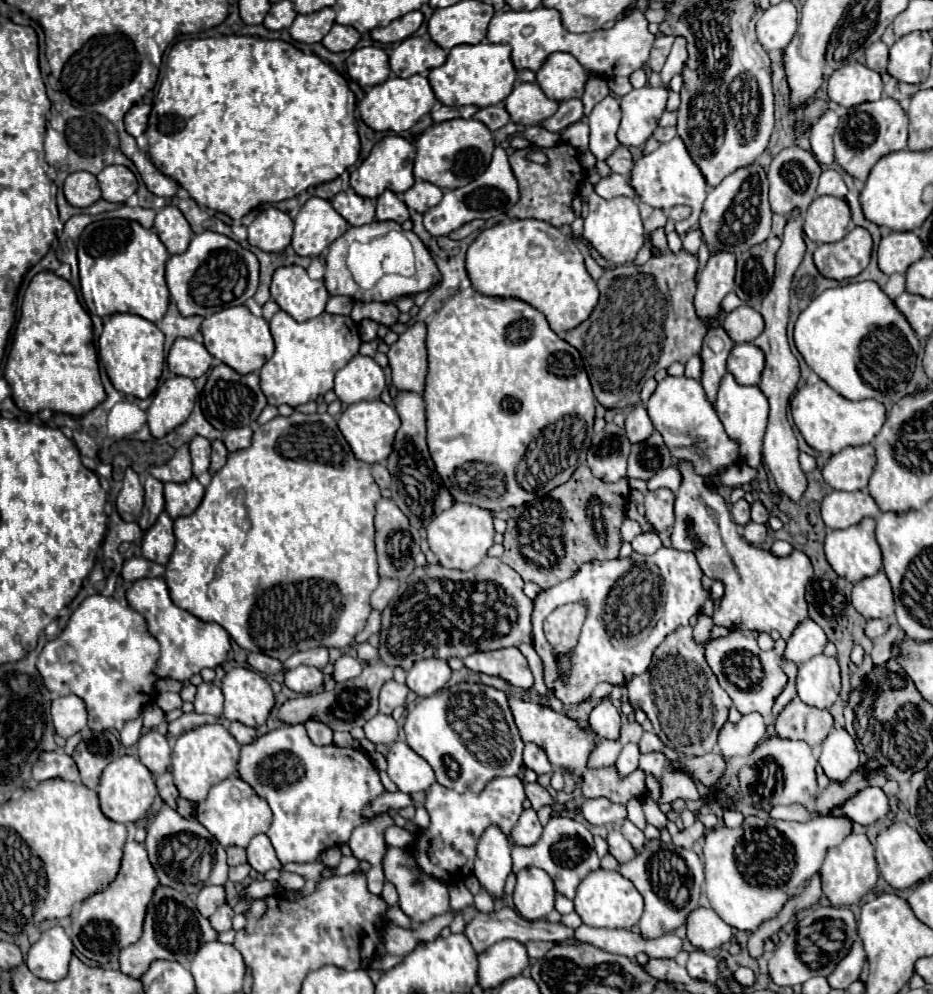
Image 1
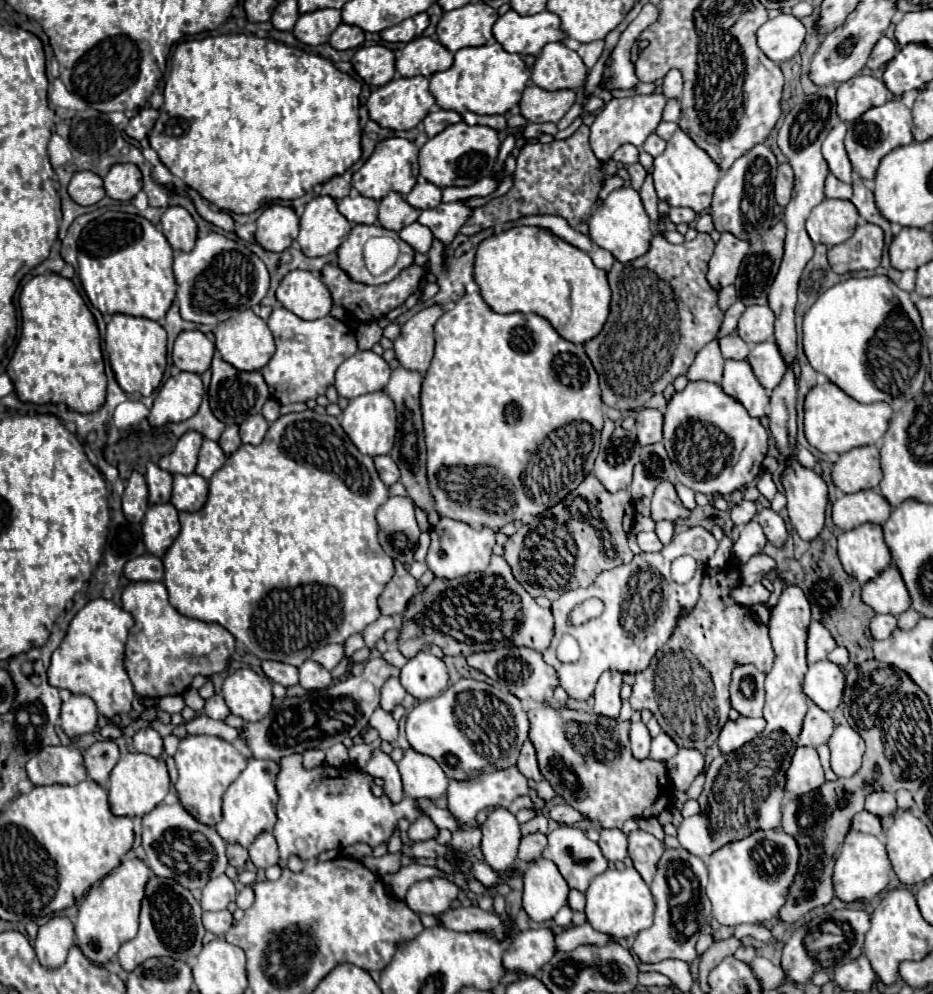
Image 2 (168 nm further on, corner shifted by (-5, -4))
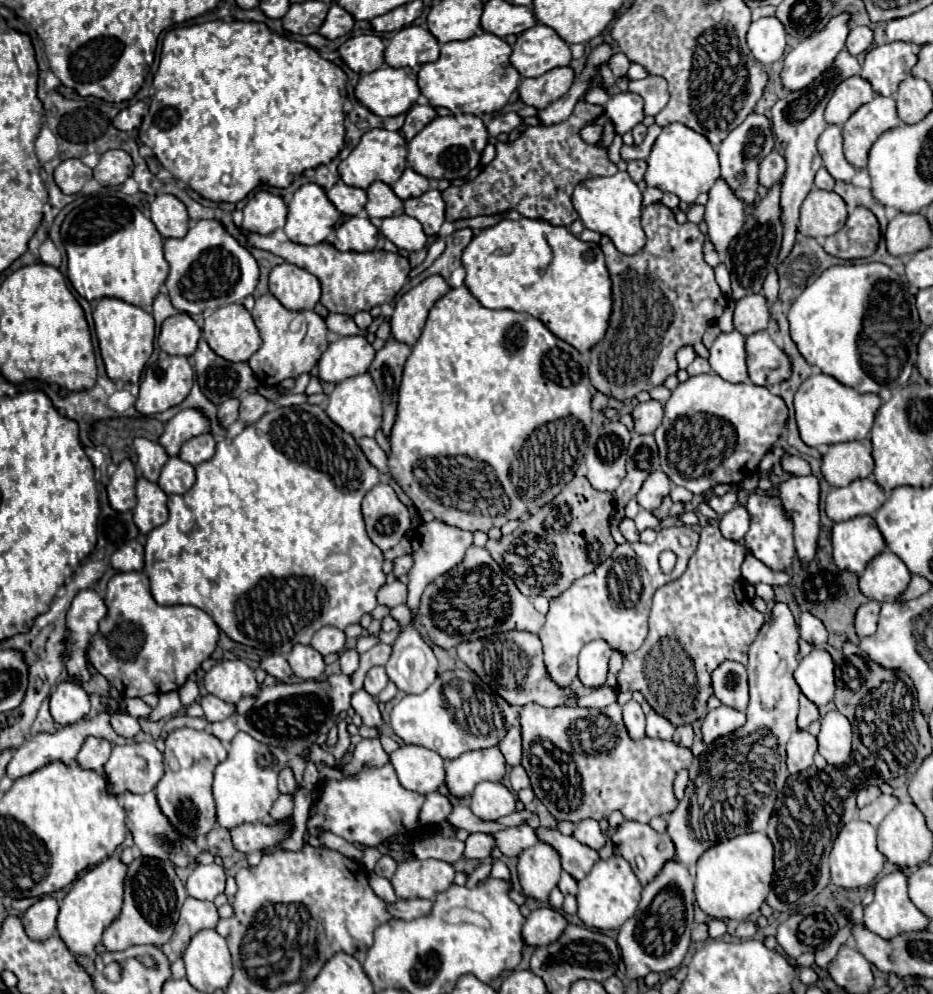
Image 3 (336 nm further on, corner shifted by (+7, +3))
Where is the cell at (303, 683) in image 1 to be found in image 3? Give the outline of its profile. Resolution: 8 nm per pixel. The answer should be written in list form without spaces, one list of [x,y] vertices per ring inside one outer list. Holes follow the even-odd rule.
[[[298,644],[298,648],[292,648],[292,652],[286,656],[294,676],[302,678],[302,680],[318,680],[324,672],[324,660],[322,656],[318,656],[318,652],[314,652],[314,648],[310,646],[302,646]]]

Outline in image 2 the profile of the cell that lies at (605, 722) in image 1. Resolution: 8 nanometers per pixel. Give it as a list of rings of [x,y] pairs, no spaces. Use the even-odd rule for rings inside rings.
[[[604,671],[594,689],[594,711],[598,715],[606,715],[618,719],[620,713],[620,687],[622,673],[620,671]]]

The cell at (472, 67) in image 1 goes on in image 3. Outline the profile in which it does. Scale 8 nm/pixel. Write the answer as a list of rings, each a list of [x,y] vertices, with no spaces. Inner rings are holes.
[[[482,32],[462,42],[446,42],[440,50],[440,58],[420,68],[420,92],[428,98],[430,106],[444,106],[454,114],[480,116],[498,112],[520,84],[520,74],[510,64],[510,54],[512,48],[508,42],[490,32]]]

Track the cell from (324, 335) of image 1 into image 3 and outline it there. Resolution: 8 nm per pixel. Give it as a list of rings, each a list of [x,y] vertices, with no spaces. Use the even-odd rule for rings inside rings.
[[[272,294],[260,296],[252,310],[254,324],[260,330],[262,346],[258,348],[256,354],[252,354],[248,364],[254,370],[256,378],[268,386],[276,386],[286,378],[298,378],[300,374],[310,372],[318,364],[322,352],[328,348],[328,326],[324,322],[324,318],[320,318],[316,312],[308,310],[304,314],[304,324],[296,332],[292,332],[290,322],[296,318],[296,314],[298,312],[286,310]]]

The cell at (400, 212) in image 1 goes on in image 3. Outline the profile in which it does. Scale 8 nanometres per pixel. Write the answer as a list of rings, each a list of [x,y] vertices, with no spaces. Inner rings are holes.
[[[374,182],[374,184],[368,188],[366,212],[368,212],[368,218],[370,218],[370,220],[380,222],[380,220],[384,220],[384,218],[402,214],[402,212],[404,212],[404,204],[402,204],[402,200],[392,192],[392,188],[390,188],[388,184]]]

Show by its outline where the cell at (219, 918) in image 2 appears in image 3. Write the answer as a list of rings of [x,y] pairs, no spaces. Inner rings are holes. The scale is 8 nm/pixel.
[[[186,898],[186,904],[182,906],[182,912],[180,912],[180,920],[174,928],[174,936],[170,938],[168,944],[162,946],[162,952],[168,956],[170,962],[174,962],[184,954],[188,942],[196,932],[206,928],[216,928],[218,920],[220,916],[214,902]]]

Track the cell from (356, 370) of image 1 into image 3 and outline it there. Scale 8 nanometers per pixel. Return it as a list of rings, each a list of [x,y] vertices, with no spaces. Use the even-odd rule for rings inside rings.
[[[362,336],[338,338],[328,346],[318,362],[320,380],[338,384],[346,378],[366,374],[374,360],[374,354],[374,348]]]

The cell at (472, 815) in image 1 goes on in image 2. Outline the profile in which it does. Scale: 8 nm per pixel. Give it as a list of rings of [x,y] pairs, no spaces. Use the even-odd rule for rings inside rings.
[[[506,767],[502,771],[492,771],[492,773],[480,773],[464,781],[452,779],[448,787],[448,811],[456,819],[460,819],[462,827],[470,829],[470,827],[476,827],[478,811],[486,809],[488,805],[512,803],[518,795],[526,795],[526,793],[528,793],[528,781],[516,767]]]

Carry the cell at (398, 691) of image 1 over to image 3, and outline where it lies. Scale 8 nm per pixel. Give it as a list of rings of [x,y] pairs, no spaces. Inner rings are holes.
[[[376,666],[376,668],[370,668],[370,672],[366,674],[366,680],[364,680],[364,690],[370,694],[370,696],[378,696],[386,684],[388,684],[388,674],[382,666]]]

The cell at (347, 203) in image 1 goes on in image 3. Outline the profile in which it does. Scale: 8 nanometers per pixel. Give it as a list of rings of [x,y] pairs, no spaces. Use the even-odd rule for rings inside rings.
[[[336,182],[328,192],[328,200],[346,216],[358,216],[366,206],[366,190]]]

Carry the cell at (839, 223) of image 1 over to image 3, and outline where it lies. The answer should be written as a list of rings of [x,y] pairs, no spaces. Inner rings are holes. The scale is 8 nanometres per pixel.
[[[810,190],[800,208],[798,232],[812,238],[836,234],[846,222],[846,204],[836,192]]]

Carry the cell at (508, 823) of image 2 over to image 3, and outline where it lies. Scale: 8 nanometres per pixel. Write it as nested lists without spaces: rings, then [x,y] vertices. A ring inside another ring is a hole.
[[[482,782],[474,790],[474,796],[470,798],[470,810],[478,818],[482,818],[486,822],[494,822],[494,820],[514,812],[514,796],[502,784]]]

